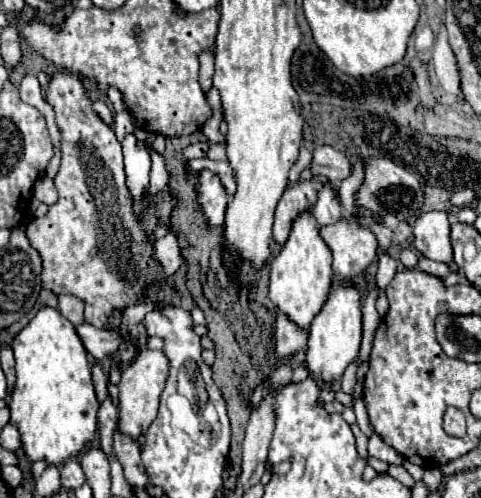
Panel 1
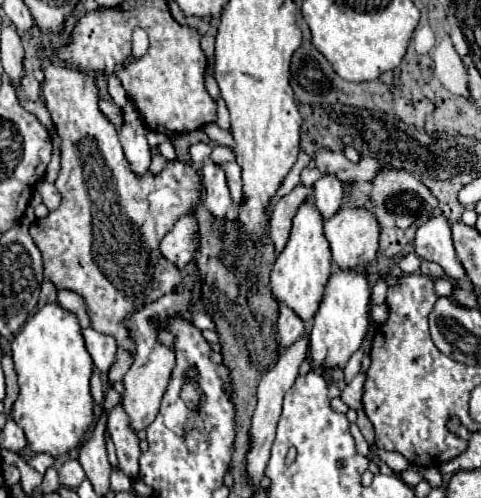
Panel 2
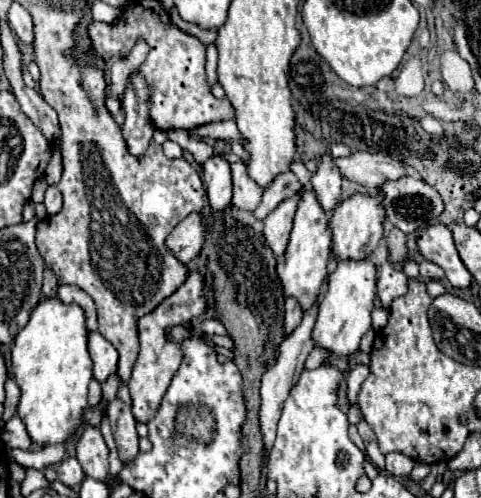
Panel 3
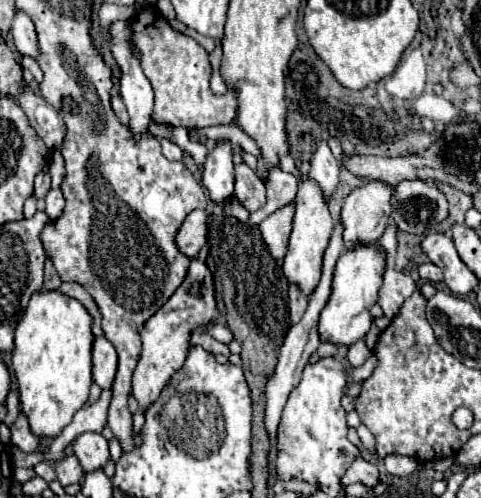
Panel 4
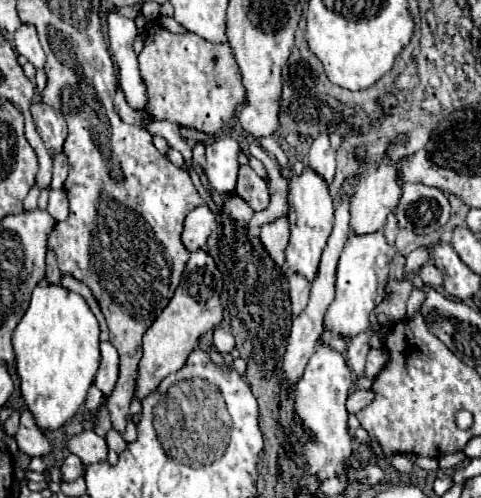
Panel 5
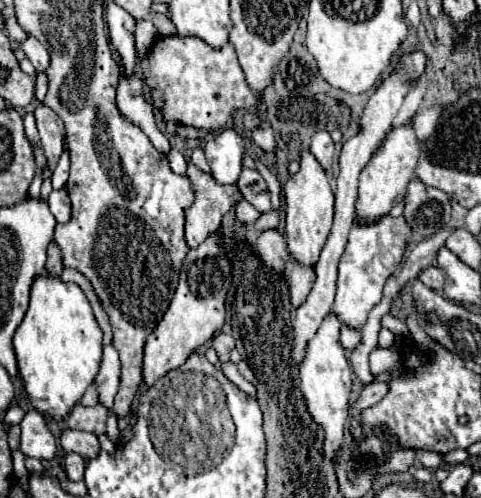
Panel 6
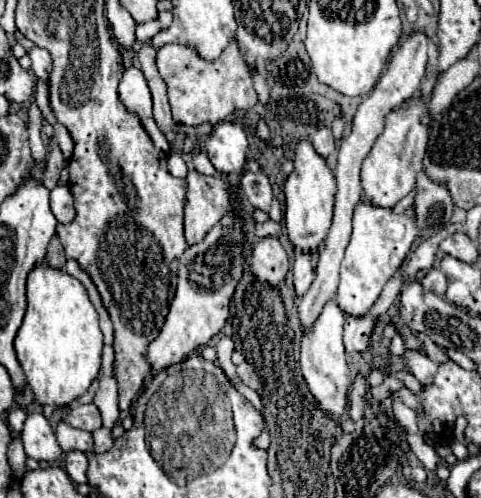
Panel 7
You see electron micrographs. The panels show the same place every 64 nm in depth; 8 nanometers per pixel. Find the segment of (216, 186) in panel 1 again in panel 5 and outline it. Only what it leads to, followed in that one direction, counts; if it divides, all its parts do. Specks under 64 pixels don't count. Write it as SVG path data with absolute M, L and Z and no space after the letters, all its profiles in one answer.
M220 136L206 146L206 176L214 194L232 194L238 176L240 144L232 136Z

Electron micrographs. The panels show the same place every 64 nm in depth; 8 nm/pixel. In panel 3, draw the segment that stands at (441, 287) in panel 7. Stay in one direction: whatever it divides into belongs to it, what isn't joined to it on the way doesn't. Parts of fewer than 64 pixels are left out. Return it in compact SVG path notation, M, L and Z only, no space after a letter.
M428 260L420 262L420 280L428 282L428 280L444 280L444 270Z

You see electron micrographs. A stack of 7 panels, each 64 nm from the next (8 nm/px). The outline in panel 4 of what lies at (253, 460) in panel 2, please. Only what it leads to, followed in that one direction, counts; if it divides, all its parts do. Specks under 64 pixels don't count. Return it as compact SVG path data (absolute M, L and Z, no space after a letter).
M342 220L336 222L334 226L334 232L332 232L332 238L330 238L330 244L324 252L324 262L322 262L322 278L318 282L318 286L314 288L314 292L310 294L310 302L308 302L308 308L302 316L302 320L298 324L294 324L288 334L286 334L286 340L280 348L280 356L278 356L278 364L276 364L276 372L274 372L274 378L268 380L266 384L266 396L268 396L268 402L266 402L266 428L270 432L270 438L276 436L276 428L278 428L278 422L280 422L280 416L282 416L282 410L284 410L284 404L292 392L292 388L296 388L296 384L300 384L302 380L302 370L304 366L308 364L308 358L316 352L316 348L320 346L320 334L318 334L318 318L320 318L320 312L324 310L324 306L328 304L330 300L330 294L332 294L332 274L334 274L334 266L336 266L336 260L340 256L340 252L344 250L344 240L342 240L342 232L344 232L344 224Z

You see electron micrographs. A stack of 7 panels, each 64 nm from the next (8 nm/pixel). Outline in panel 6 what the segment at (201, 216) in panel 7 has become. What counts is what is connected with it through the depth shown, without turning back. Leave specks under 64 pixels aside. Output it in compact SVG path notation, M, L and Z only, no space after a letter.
M188 164L188 178L194 186L194 202L186 210L186 242L190 248L196 248L220 226L222 216L242 196L236 184L220 184L194 164Z

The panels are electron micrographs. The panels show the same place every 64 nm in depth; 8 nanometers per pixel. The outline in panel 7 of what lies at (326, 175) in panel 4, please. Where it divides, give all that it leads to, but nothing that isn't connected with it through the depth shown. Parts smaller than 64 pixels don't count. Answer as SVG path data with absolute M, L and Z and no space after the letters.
M322 126L314 136L312 136L312 144L316 148L316 152L324 158L328 158L328 154L336 148L336 140L332 136L332 130L328 126Z

